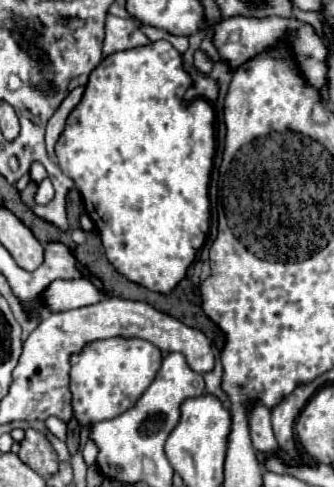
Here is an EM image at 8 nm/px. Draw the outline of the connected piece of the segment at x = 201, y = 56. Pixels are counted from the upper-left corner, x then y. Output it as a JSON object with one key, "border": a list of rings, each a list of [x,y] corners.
{"border":[[[201,49],[195,51],[195,65],[197,65],[203,73],[211,73],[211,69],[213,69],[211,57],[209,57],[205,51],[201,51]]]}

